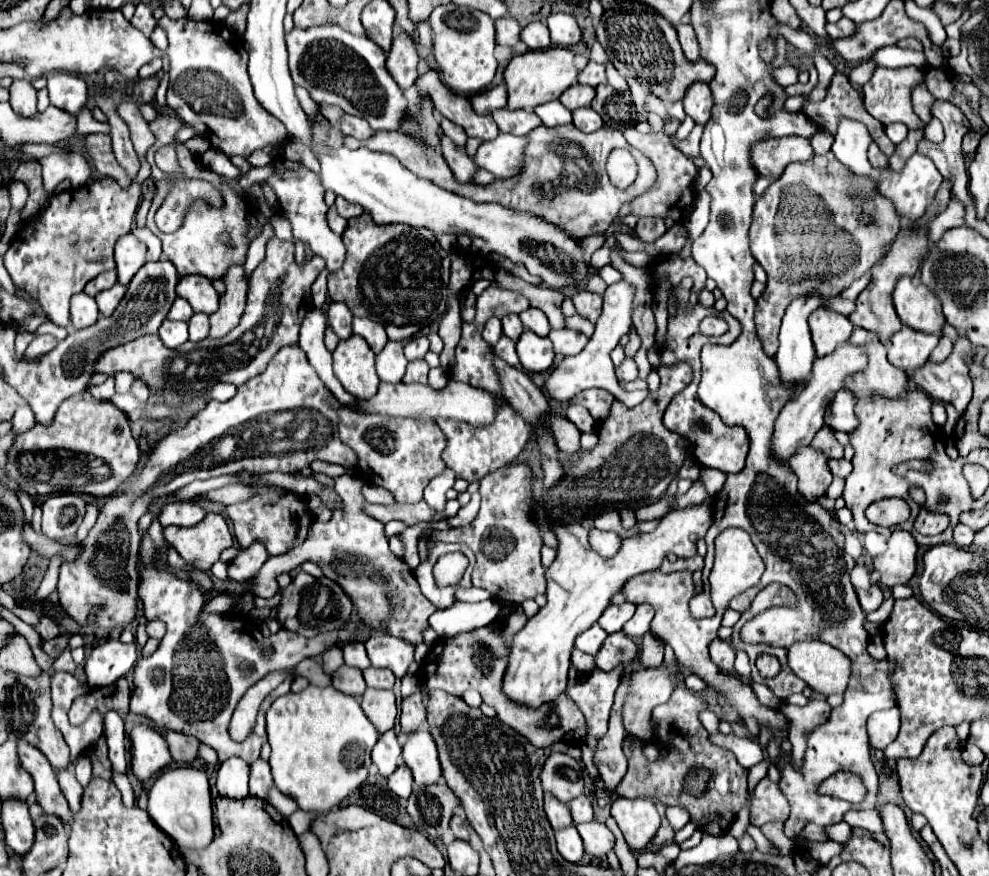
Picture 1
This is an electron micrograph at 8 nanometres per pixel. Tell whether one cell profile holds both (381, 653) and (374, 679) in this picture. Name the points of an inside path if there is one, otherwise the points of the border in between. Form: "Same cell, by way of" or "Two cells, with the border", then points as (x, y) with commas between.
Two cells, with the border (371, 666), (390, 669), (390, 672), (393, 672), (396, 678)

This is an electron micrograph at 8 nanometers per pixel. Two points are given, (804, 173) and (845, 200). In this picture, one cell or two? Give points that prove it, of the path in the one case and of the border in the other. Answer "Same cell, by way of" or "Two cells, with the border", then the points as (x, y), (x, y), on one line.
Same cell, by way of (827, 192)

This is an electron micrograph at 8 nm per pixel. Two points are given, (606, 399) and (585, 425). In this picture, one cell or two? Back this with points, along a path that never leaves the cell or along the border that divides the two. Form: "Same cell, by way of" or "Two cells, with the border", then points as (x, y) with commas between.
Two cells, with the border (570, 404), (577, 404), (586, 407), (589, 410), (589, 413), (591, 413), (591, 415), (595, 419), (598, 419), (598, 422)

